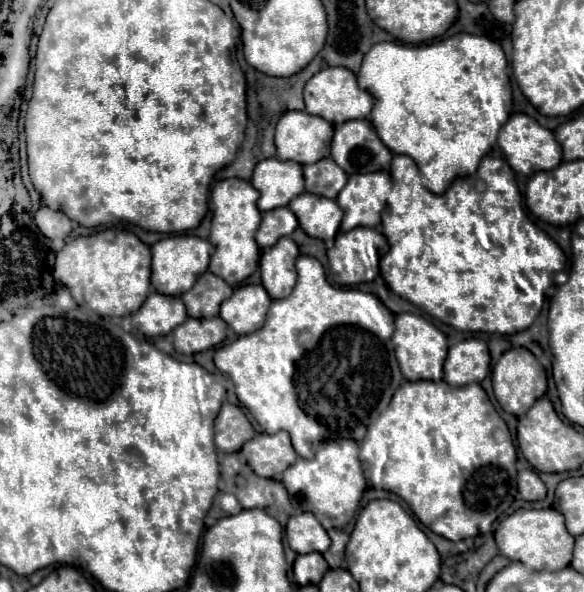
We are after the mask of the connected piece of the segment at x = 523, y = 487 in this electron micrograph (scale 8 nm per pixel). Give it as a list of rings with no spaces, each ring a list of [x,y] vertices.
[[[534,470],[518,472],[518,492],[524,500],[542,500],[546,496],[546,486]]]

